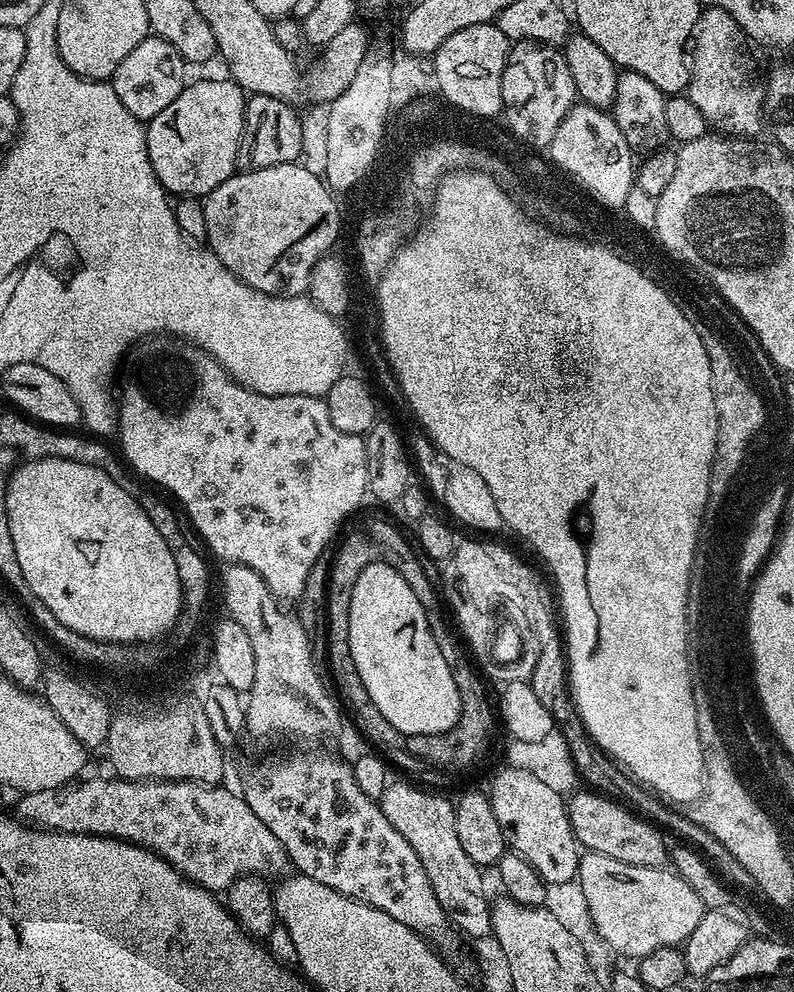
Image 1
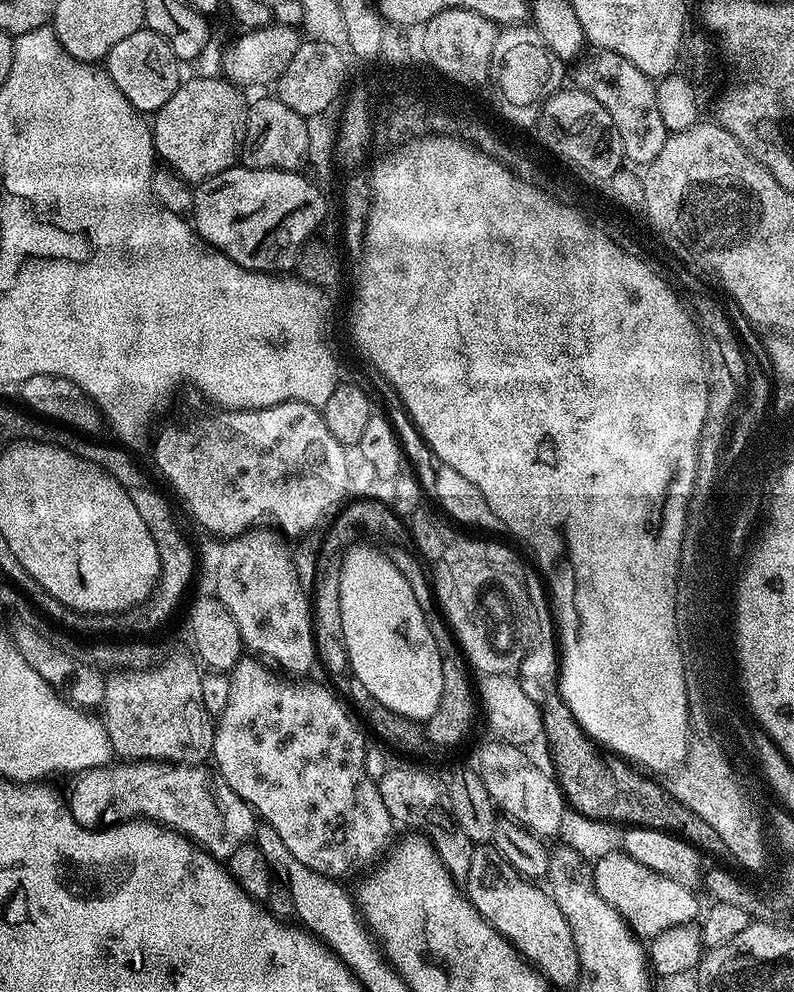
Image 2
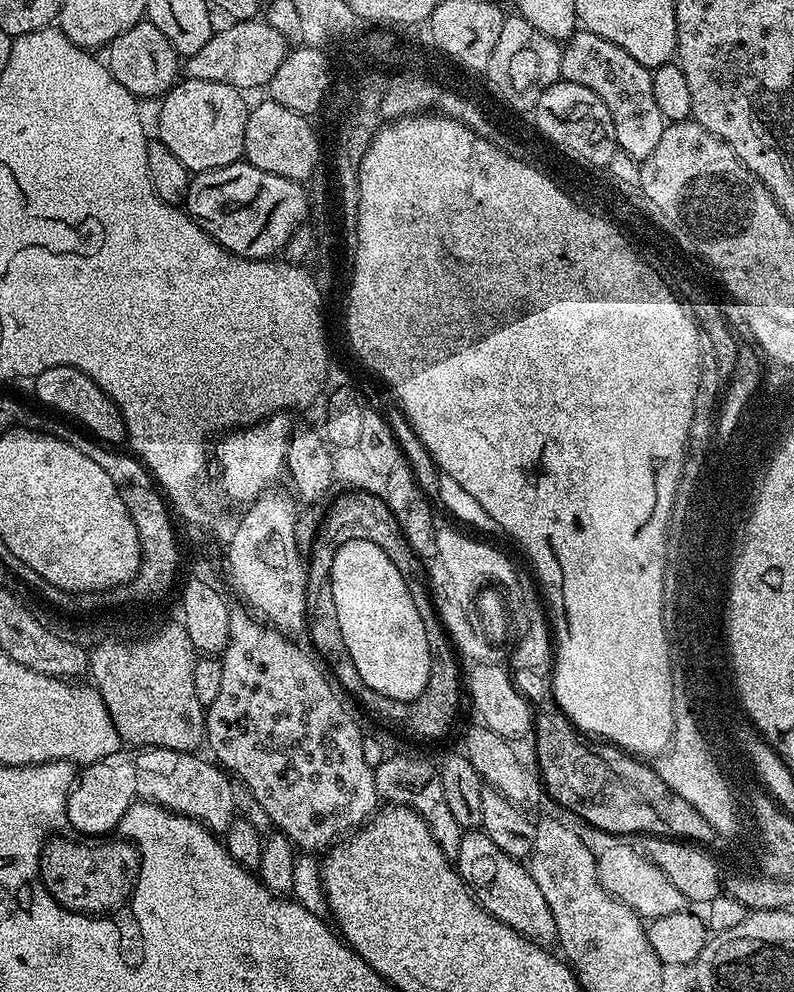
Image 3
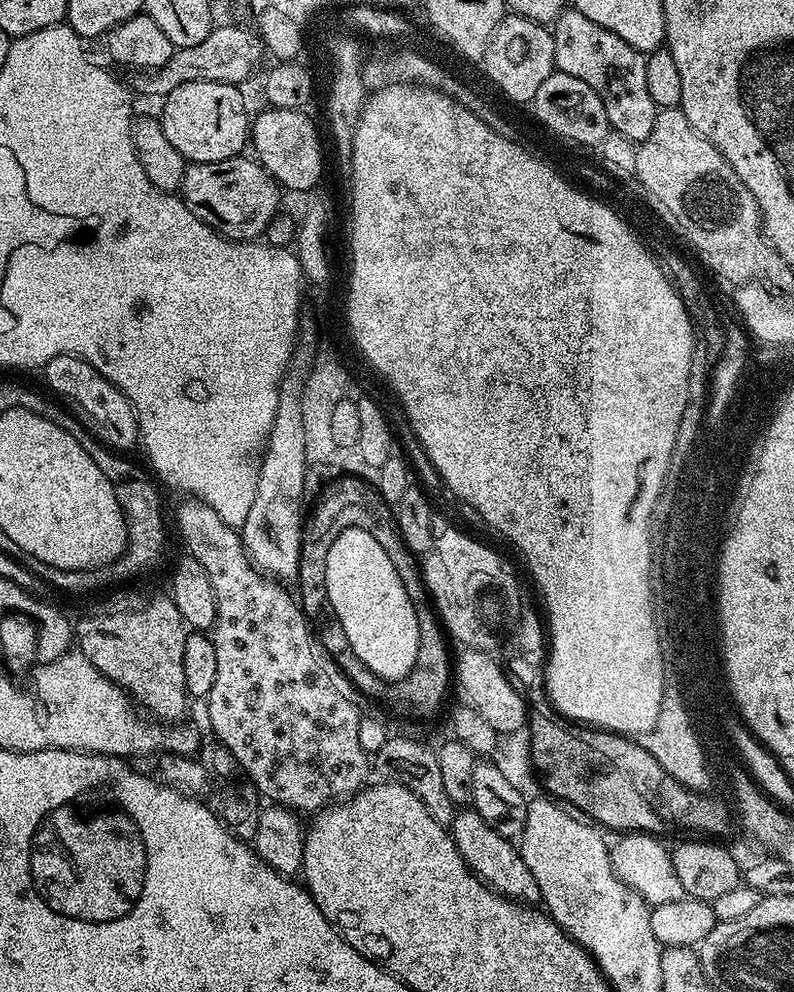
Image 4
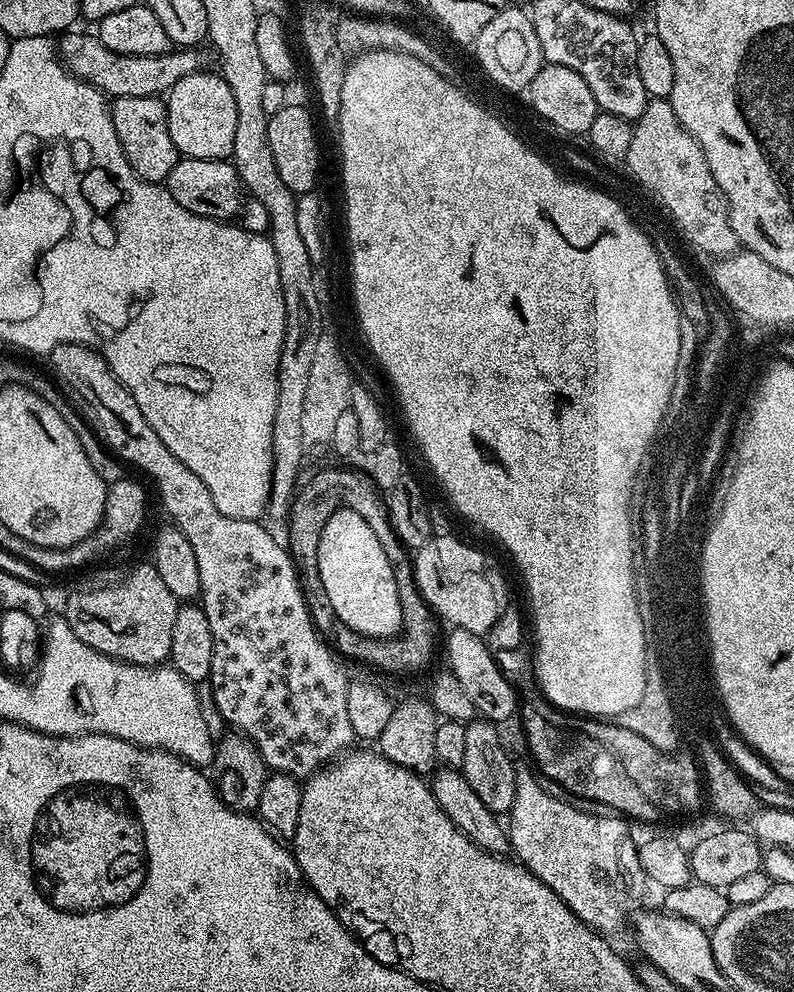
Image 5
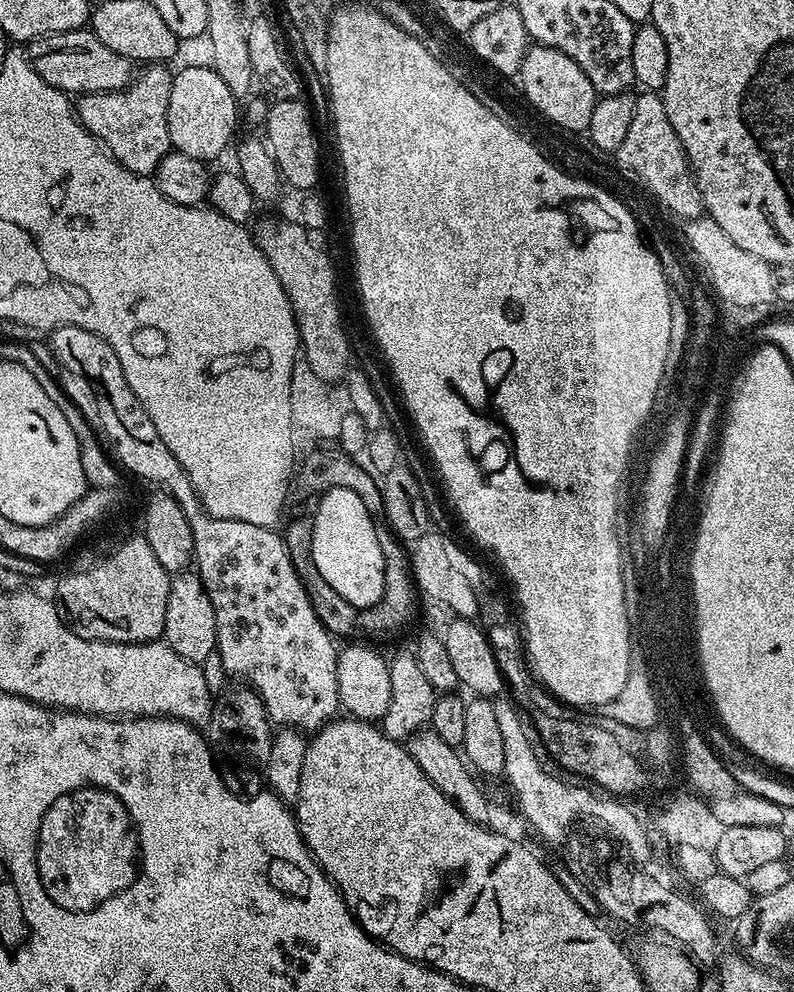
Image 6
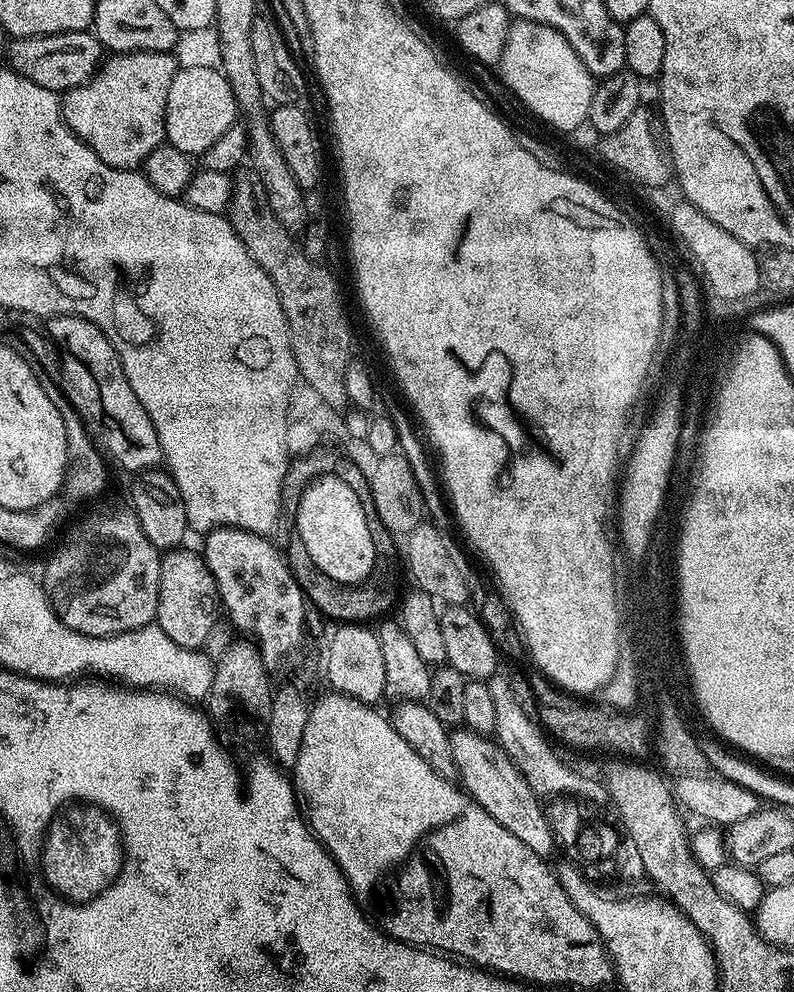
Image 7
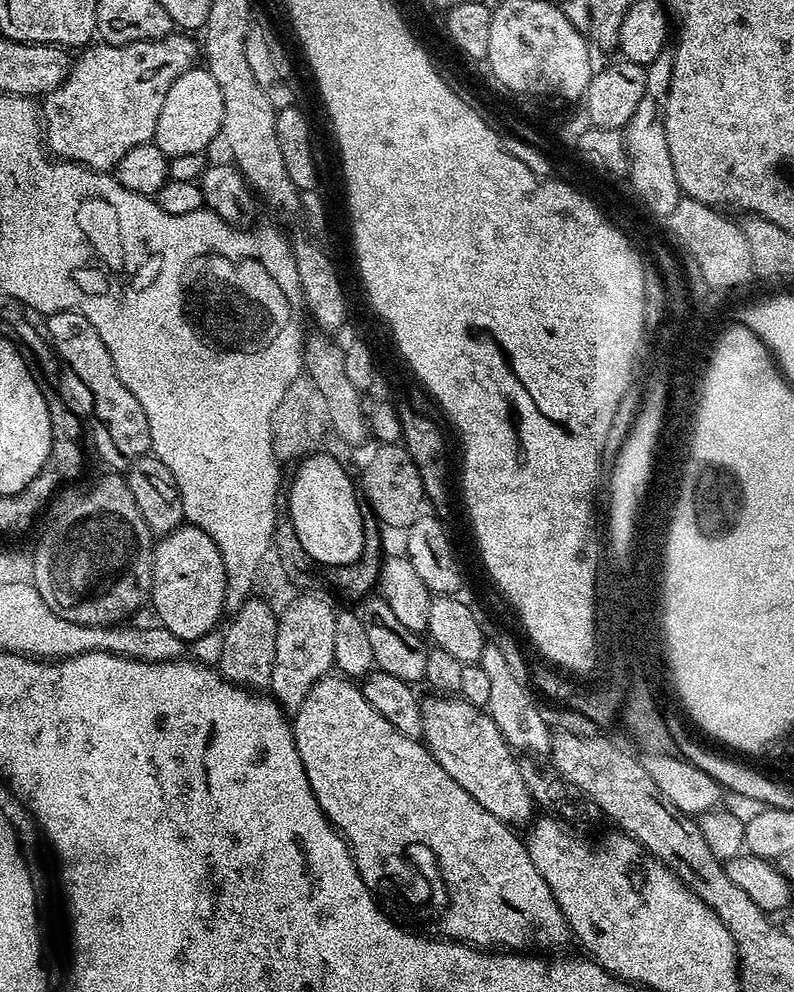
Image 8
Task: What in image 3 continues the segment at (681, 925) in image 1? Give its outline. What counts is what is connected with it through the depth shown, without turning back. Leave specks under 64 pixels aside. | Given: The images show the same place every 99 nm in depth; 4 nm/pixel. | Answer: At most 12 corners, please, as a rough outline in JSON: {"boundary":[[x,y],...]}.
{"boundary":[[639,847],[599,852],[601,886],[648,922],[685,911]]}

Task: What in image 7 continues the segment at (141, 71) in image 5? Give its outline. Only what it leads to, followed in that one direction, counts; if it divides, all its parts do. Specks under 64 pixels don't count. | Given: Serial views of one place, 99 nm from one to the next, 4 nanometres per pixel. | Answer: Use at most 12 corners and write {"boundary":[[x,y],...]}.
{"boundary":[[91,31],[22,36],[11,71],[57,94],[102,63]]}

